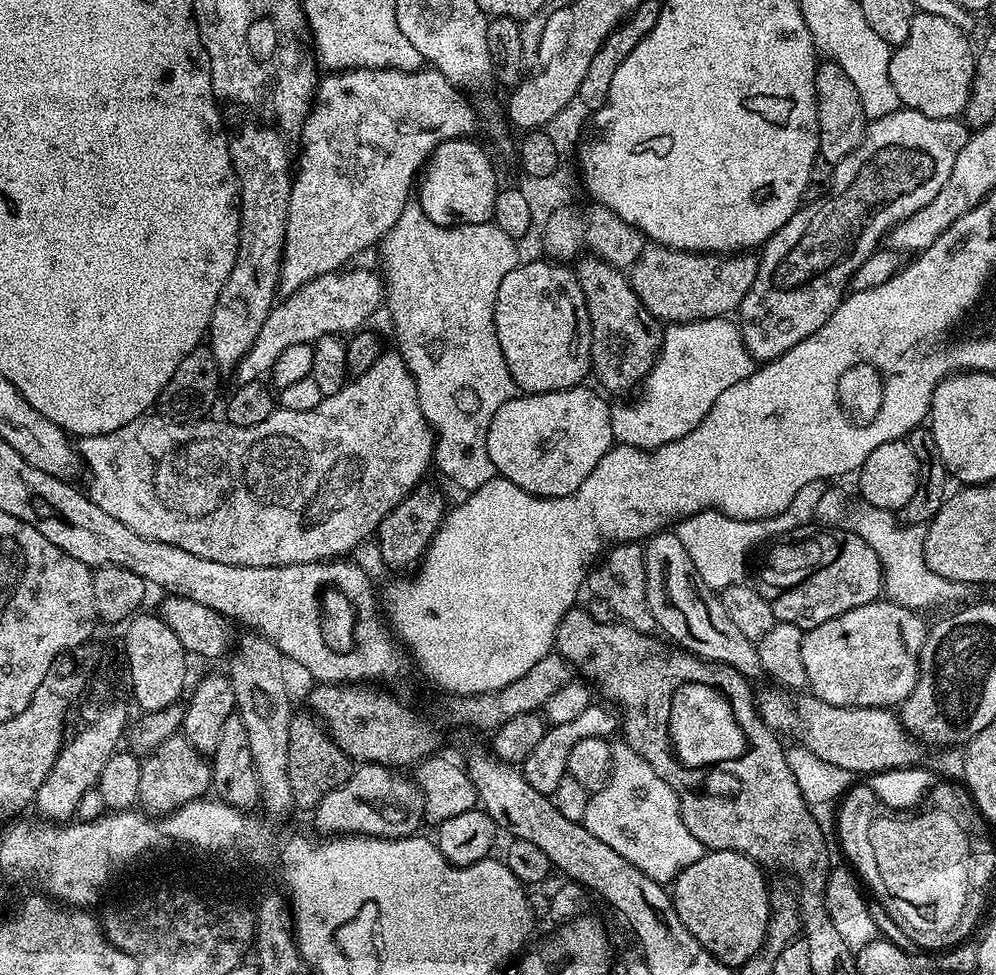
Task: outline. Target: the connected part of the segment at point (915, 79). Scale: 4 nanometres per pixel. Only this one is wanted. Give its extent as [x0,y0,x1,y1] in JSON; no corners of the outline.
[889,11,976,120]

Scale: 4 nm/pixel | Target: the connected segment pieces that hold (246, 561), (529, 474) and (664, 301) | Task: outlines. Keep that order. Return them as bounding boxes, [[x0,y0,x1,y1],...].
[[78,350,434,568],[487,384,615,497],[627,243,759,324]]

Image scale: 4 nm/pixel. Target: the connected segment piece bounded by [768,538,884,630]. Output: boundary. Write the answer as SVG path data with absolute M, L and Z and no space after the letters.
M862 538L848 540L844 544L844 552L840 552L840 560L836 564L828 564L820 576L812 576L808 584L800 584L800 588L792 588L792 592L784 592L784 596L776 596L776 604L768 604L777 622L793 624L802 629L822 626L822 622L830 622L830 618L838 618L838 614L846 614L846 610L858 610L858 606L866 606L870 602L881 599L884 592L884 567L870 550Z

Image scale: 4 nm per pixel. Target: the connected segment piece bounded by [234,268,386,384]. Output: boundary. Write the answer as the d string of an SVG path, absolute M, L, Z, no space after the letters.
M356 268L353 272L348 271L341 270L322 274L310 282L306 282L298 290L294 290L294 294L283 297L279 303L272 307L268 312L266 322L262 322L262 330L258 330L258 338L254 338L254 346L250 346L250 350L246 350L242 362L238 362L238 366L234 370L235 383L249 384L267 377L278 356L290 346L295 346L298 343L313 345L318 338L324 336L340 336L361 331L367 325L364 323L375 314L376 307L379 304L381 307L386 296L386 285L379 271L371 272L368 268Z

